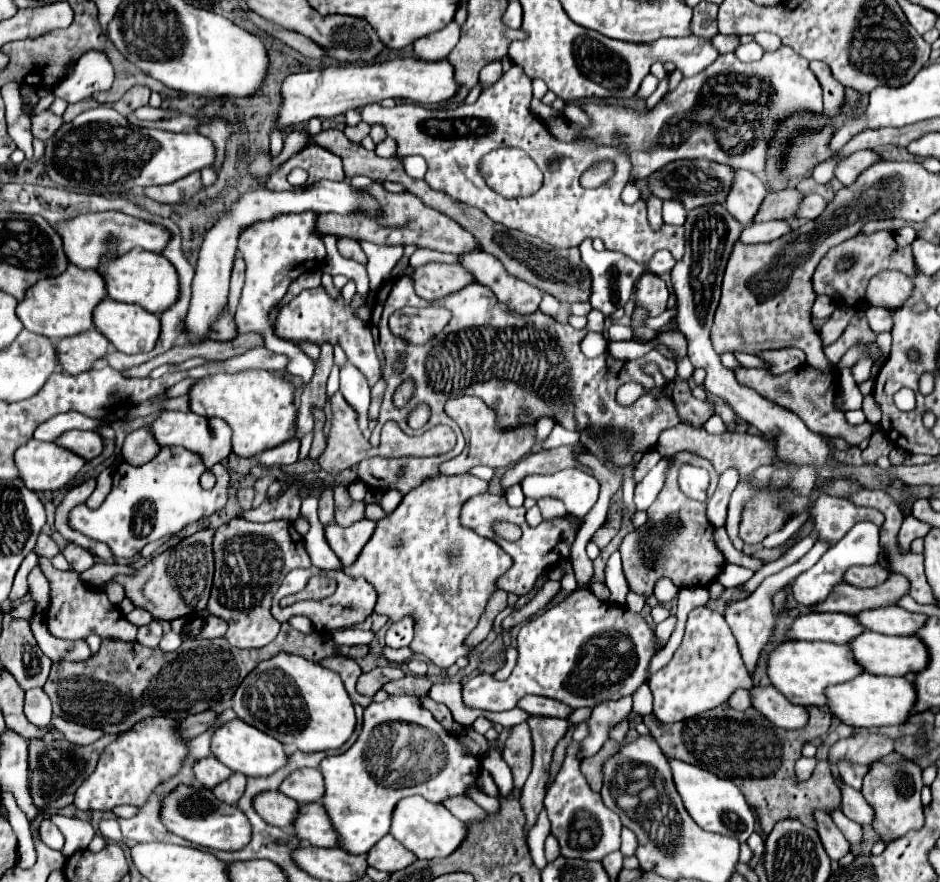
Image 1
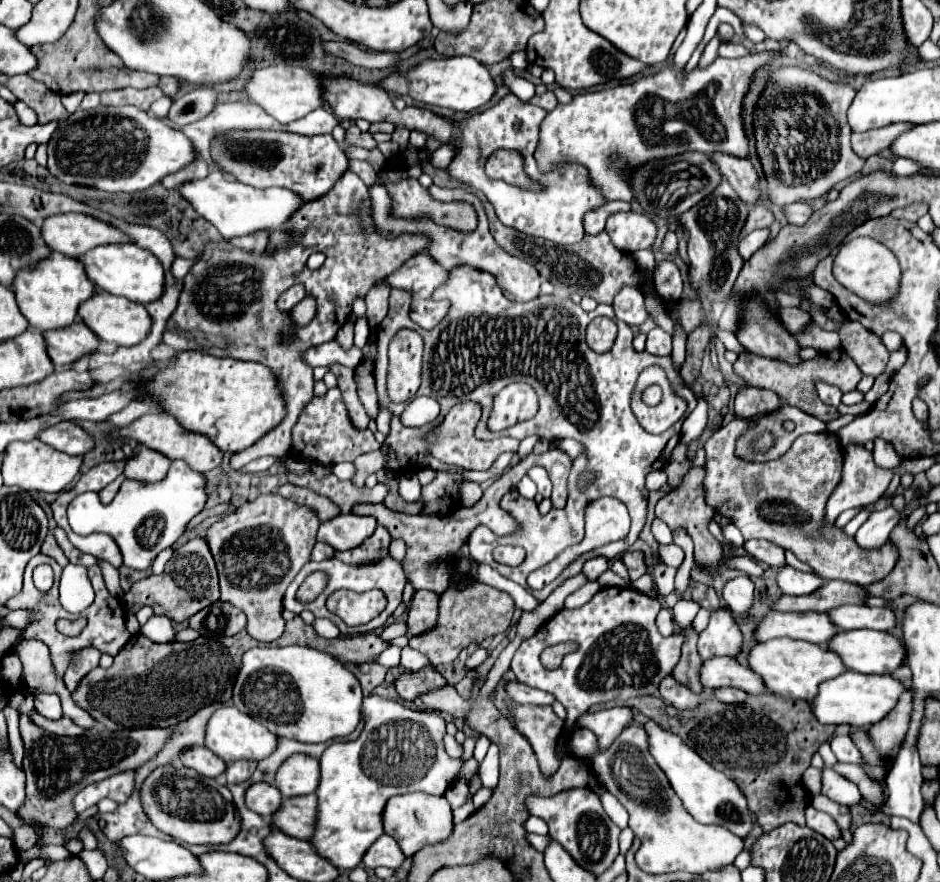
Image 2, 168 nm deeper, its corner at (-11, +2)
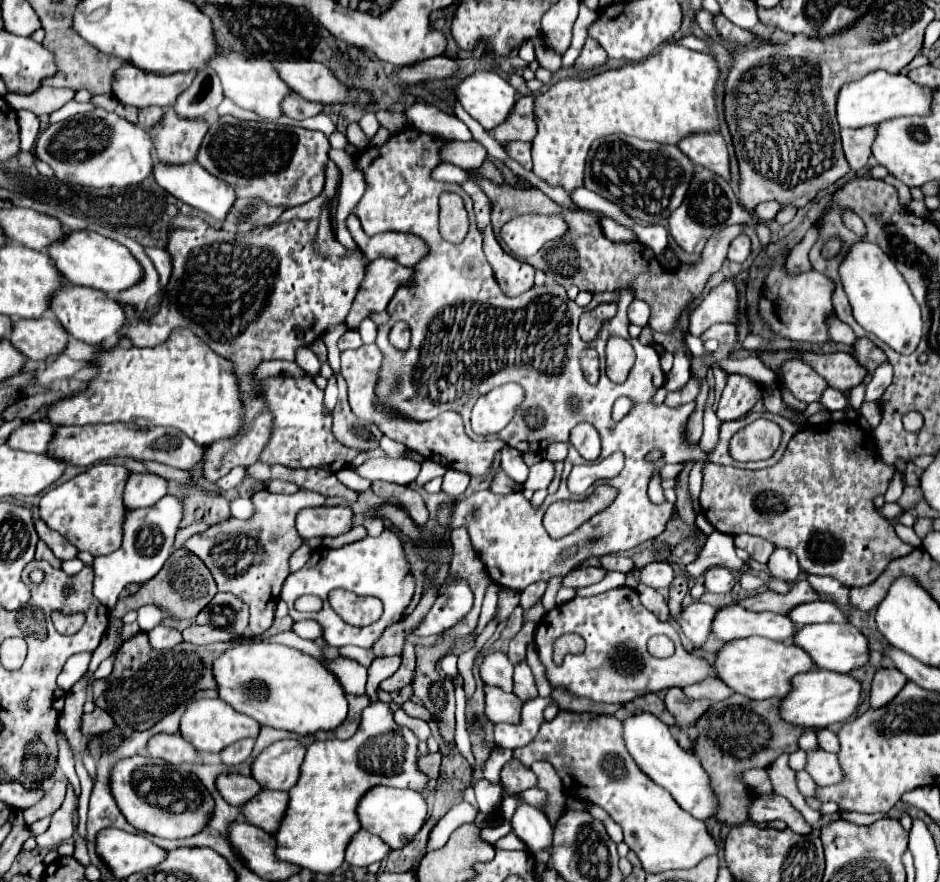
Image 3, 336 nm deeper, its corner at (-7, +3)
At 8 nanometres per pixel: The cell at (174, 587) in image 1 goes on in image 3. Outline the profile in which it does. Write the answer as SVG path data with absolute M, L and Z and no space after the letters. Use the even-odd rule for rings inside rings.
M181 548L181 550L171 554L167 564L163 566L163 570L155 578L145 582L133 596L121 598L115 604L115 608L111 610L111 616L121 618L129 610L137 610L137 608L141 608L145 604L153 604L153 606L165 610L165 614L169 614L171 618L193 620L211 602L211 598L215 594L217 594L217 586L215 586L215 580L211 576L211 572L205 568L205 564L197 556L187 556L187 550Z

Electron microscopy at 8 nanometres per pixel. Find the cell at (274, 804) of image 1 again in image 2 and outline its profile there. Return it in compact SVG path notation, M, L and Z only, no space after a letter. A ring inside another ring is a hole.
M255 783L245 793L245 803L251 811L259 813L265 819L271 819L277 813L277 807L281 807L283 797L277 791L275 785L269 783Z

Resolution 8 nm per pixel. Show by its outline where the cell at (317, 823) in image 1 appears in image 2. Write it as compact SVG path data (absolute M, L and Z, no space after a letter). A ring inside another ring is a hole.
M301 795L285 799L277 815L273 815L273 825L283 833L309 841L315 833L317 823L317 795Z

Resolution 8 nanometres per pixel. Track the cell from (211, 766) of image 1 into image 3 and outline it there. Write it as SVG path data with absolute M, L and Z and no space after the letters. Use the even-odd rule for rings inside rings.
M157 734L147 742L147 754L153 758L161 758L173 766L181 762L197 762L199 752L189 746L179 734Z

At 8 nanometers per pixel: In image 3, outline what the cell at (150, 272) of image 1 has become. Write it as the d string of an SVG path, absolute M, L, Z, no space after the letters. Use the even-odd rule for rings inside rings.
M71 230L61 242L53 242L51 246L47 246L47 254L69 284L89 286L107 294L127 290L143 276L139 262L123 244L89 230Z

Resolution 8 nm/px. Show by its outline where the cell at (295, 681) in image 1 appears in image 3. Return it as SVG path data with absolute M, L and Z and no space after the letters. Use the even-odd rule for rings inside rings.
M267 642L237 644L235 648L225 650L213 662L213 676L217 682L219 698L233 706L237 712L255 718L261 726L283 728L311 738L317 730L335 730L347 716L347 698L337 678L333 678L333 674L327 674L327 670L313 656L307 656L289 646Z

